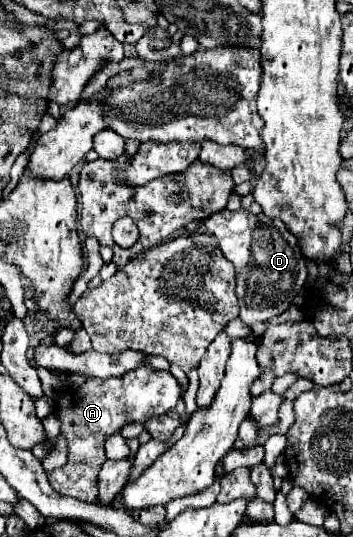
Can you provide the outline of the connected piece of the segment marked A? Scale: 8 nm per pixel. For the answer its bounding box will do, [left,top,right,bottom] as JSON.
[49,366,181,502]

